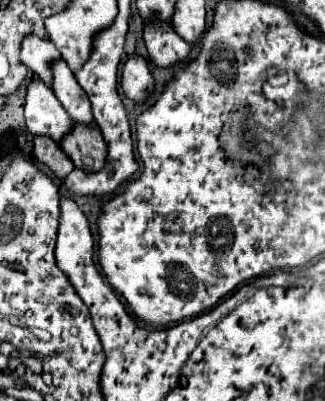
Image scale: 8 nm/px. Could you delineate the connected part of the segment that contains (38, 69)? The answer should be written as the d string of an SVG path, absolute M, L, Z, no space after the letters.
M28 35L22 41L20 61L34 71L38 79L46 83L46 87L52 87L52 63L60 59L60 53L56 51L54 43L48 39L40 39L36 35Z

